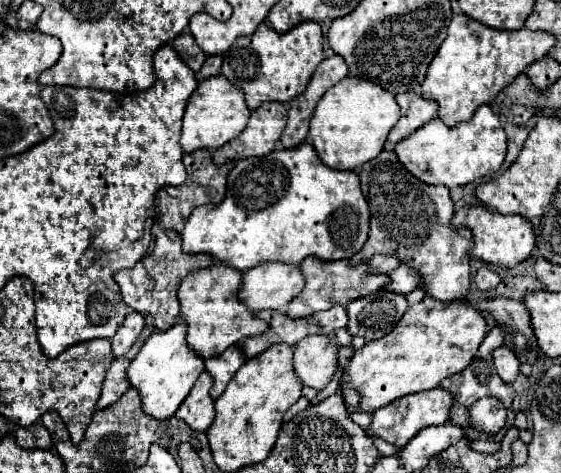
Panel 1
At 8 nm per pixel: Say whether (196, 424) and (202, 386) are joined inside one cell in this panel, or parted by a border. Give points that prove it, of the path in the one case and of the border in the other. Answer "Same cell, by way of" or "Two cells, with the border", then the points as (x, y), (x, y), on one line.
Same cell, by way of (200, 420), (192, 404)

